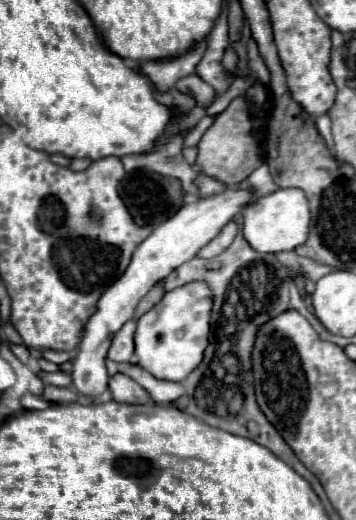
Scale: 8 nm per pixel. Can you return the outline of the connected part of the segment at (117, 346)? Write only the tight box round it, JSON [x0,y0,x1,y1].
[109,320,135,362]

